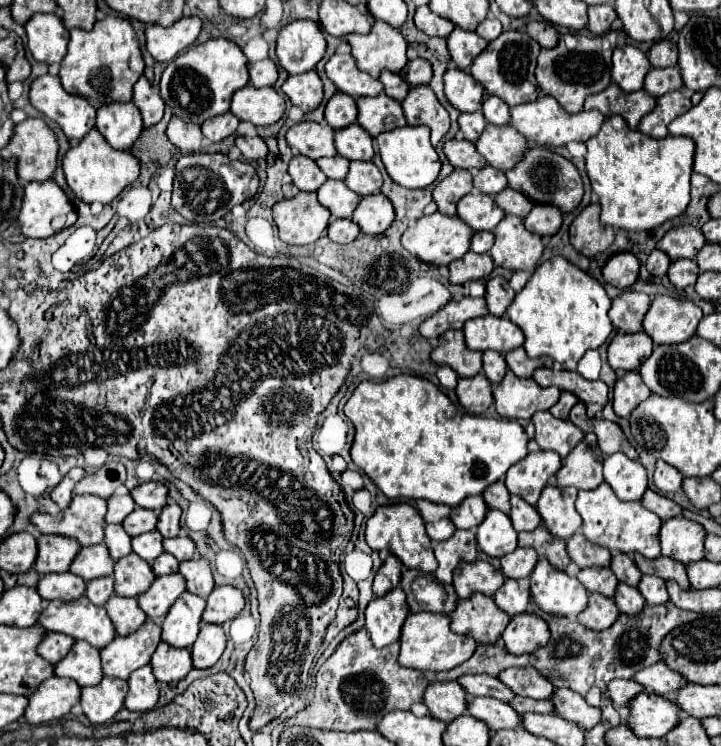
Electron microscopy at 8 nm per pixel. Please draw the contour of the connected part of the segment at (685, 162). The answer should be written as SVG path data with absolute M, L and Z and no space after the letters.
M610 115L604 119L598 135L586 141L586 171L592 183L594 193L600 197L602 215L600 221L604 225L638 231L638 229L654 229L664 221L680 215L690 203L690 175L692 175L692 157L694 157L694 141L688 137L668 135L664 139L652 139L634 131L626 125L620 115Z

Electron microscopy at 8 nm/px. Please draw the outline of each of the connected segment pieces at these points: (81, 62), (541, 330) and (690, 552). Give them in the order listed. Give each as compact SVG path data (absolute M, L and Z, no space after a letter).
M106 15L94 23L94 29L72 29L68 53L60 61L62 87L72 93L86 97L92 105L120 103L132 99L132 87L144 73L144 61L138 45L138 37L126 17Z
M552 257L540 263L524 289L516 293L508 307L508 317L524 331L524 349L528 357L548 355L562 363L564 369L576 369L580 357L588 349L598 349L612 333L612 323L608 319L610 303L604 287L594 277L564 257Z
M674 517L662 523L660 543L662 555L668 555L684 565L704 559L704 537L702 525L688 521L684 517Z

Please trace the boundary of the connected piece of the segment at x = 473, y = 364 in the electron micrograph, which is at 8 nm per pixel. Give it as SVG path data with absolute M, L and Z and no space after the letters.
M450 329L438 339L432 351L432 361L452 367L460 377L474 377L480 373L480 351L472 351L464 343L464 333Z

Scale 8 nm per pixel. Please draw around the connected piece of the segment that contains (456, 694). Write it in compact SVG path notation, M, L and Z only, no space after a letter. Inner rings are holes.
M436 681L428 685L422 697L422 703L428 707L428 713L444 723L456 719L458 715L464 715L466 701L468 695L464 693L458 681ZM442 713L450 713L450 715L442 715Z

